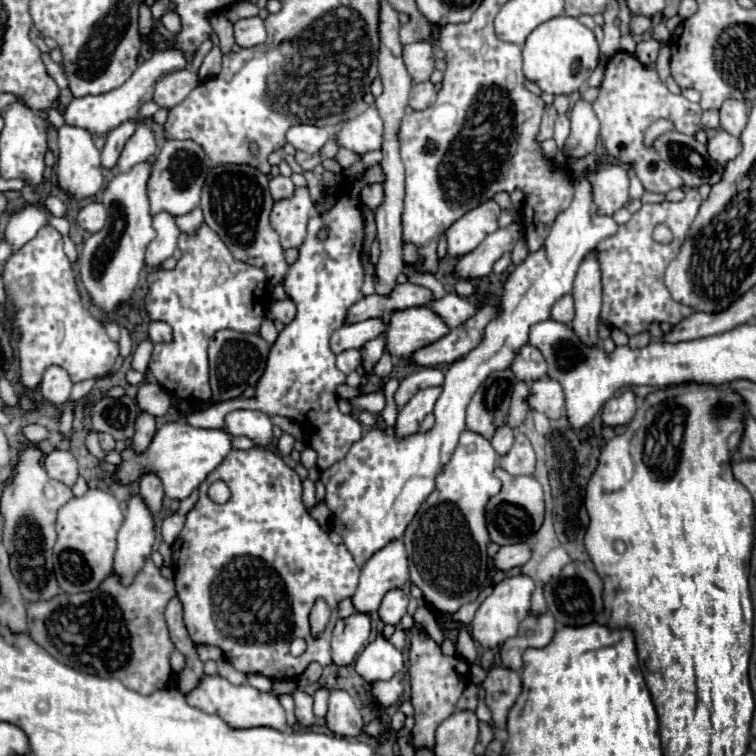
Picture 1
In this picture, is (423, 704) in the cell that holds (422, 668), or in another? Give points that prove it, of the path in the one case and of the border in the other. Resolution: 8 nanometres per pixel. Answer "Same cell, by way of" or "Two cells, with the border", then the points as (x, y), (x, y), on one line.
Same cell, by way of (422, 703)

